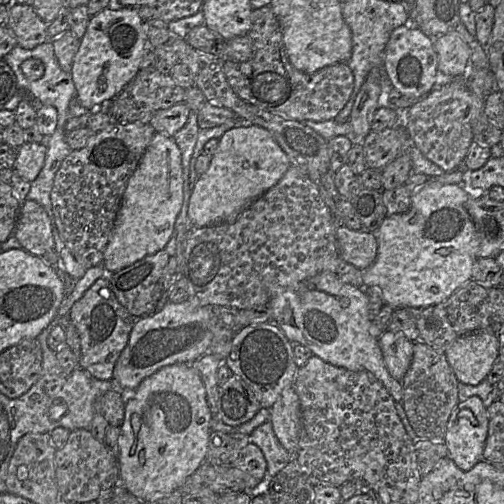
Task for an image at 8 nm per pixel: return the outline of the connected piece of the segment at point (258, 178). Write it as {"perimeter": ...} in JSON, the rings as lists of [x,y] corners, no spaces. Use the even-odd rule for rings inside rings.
{"perimeter":[[[237,118],[236,127],[219,138],[208,169],[194,184],[188,204],[191,226],[212,226],[235,220],[275,186],[290,166],[287,154],[267,129]]]}

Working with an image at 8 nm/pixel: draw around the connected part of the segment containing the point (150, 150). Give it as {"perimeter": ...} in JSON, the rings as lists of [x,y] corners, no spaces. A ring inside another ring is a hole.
{"perimeter":[[[156,132],[128,180],[102,265],[110,272],[117,272],[147,255],[165,249],[175,231],[183,200],[181,151],[173,137]]]}

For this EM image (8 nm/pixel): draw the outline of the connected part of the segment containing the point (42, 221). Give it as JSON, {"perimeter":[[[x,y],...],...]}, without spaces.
{"perimeter":[[[25,199],[22,202],[13,235],[22,248],[41,257],[49,250],[54,250],[51,220],[38,202]]]}

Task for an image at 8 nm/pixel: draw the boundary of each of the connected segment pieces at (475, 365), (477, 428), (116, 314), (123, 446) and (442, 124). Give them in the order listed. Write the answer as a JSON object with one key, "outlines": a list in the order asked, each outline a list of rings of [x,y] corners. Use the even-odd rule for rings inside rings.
{"outlines":[[[[476,331],[458,337],[445,351],[457,380],[478,385],[487,378],[499,357],[499,337],[487,331]]],[[[478,396],[461,400],[452,411],[444,443],[448,455],[462,471],[470,470],[482,460],[488,435],[487,407]]],[[[97,279],[70,309],[70,318],[80,340],[82,357],[79,367],[99,380],[111,380],[118,358],[128,343],[136,319],[118,301],[110,280]]],[[[190,363],[164,366],[142,380],[139,386],[127,395],[125,417],[120,426],[117,461],[122,487],[145,503],[179,489],[206,460],[211,417],[205,386],[201,376]]],[[[438,70],[433,89],[410,109],[407,132],[414,145],[446,172],[461,168],[474,141],[474,125],[484,112],[484,98],[473,92],[463,77],[447,77]]]]}

